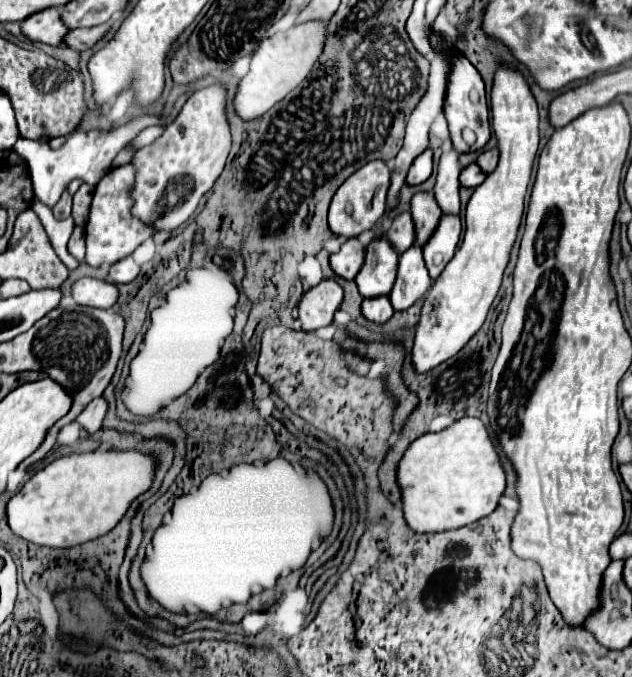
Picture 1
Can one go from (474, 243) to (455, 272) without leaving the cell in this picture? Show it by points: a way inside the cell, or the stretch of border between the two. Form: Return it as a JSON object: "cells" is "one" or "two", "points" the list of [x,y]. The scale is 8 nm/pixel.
{"cells":"one","points":[[464,257]]}

